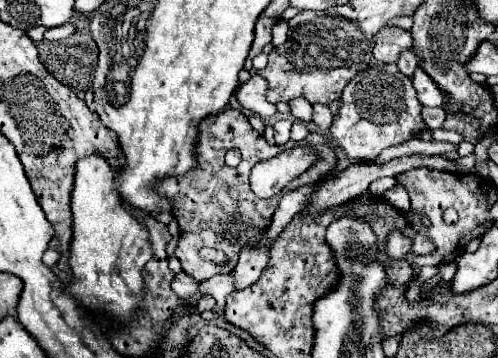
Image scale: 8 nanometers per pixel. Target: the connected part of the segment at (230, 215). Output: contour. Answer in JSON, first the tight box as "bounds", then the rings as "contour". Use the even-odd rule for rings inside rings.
{"bounds":[154,108,338,282],"contour":[[[226,108],[220,114],[214,116],[206,116],[200,122],[200,134],[198,134],[198,142],[196,142],[196,160],[198,166],[192,168],[190,172],[186,172],[184,176],[170,176],[158,184],[154,184],[154,192],[158,192],[160,196],[168,198],[172,202],[172,214],[178,220],[180,226],[180,240],[176,246],[176,258],[182,264],[182,270],[194,278],[196,282],[204,282],[216,274],[230,274],[236,264],[238,264],[238,256],[242,252],[242,248],[246,246],[254,246],[254,242],[258,240],[258,236],[262,232],[266,232],[266,228],[272,222],[272,214],[278,208],[278,200],[294,190],[300,188],[302,184],[310,184],[316,182],[320,176],[328,174],[330,170],[334,170],[338,158],[334,154],[332,144],[318,132],[310,132],[304,140],[296,142],[296,146],[314,146],[322,160],[318,160],[318,164],[314,164],[308,172],[304,172],[302,176],[298,176],[296,180],[292,180],[280,194],[268,198],[268,200],[260,200],[254,196],[254,192],[250,190],[248,184],[248,176],[250,170],[254,168],[254,164],[258,164],[260,160],[278,156],[280,152],[292,148],[294,142],[286,142],[284,146],[270,146],[262,134],[258,134],[246,120],[246,116],[240,110],[232,110]],[[230,148],[238,148],[242,154],[242,162],[236,168],[228,168],[224,164],[224,154]],[[202,246],[210,246],[216,250],[222,250],[230,260],[226,266],[214,266],[210,262],[200,262],[198,250]]]}

